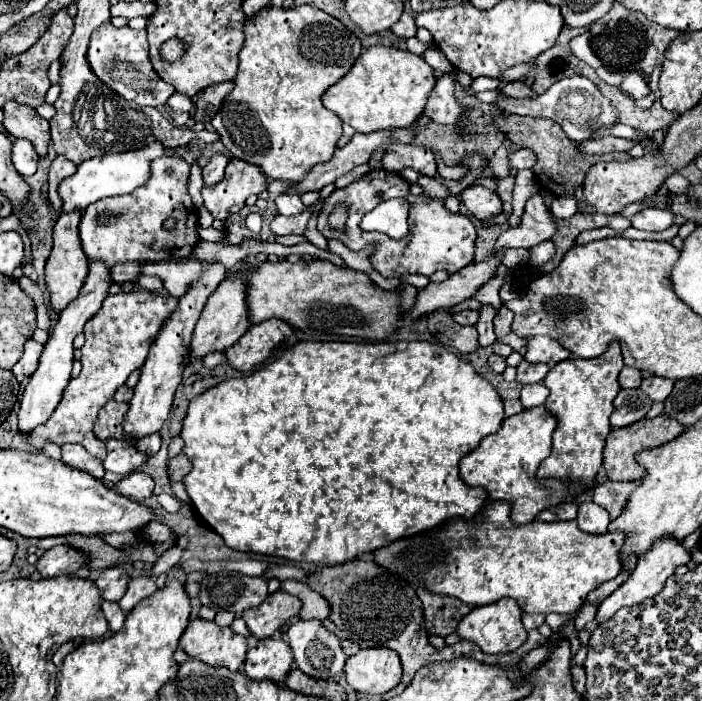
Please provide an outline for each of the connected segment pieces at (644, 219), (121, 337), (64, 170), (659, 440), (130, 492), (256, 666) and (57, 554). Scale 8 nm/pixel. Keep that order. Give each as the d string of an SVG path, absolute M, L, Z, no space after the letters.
M645 208L637 212L631 218L631 226L637 230L647 230L647 232L661 232L669 228L675 220L675 214L671 210L659 210L659 208Z
M139 288L131 292L119 292L119 294L107 296L107 300L103 302L103 308L83 328L85 346L81 348L83 352L81 374L69 382L51 418L27 434L29 444L37 450L43 450L45 442L53 442L57 446L75 442L87 448L91 456L103 460L107 456L107 448L105 448L105 442L101 442L93 434L93 422L99 410L109 400L113 400L115 390L125 384L129 374L139 370L145 364L149 348L155 342L157 332L163 326L163 320L169 316L169 312L175 310L175 306L177 306L177 298L161 296Z
M57 156L51 164L51 170L49 170L49 202L55 210L55 214L59 216L59 208L61 208L61 200L59 200L59 194L57 194L57 188L59 188L59 182L65 180L67 176L73 176L75 174L75 164L65 160L65 156Z
M665 414L657 416L657 418L643 418L627 428L615 428L609 432L607 436L607 444L605 444L605 450L603 450L603 466L607 470L607 478L609 480L633 480L633 478L641 478L643 476L643 468L639 468L637 460L635 460L635 454L641 452L641 450L649 450L649 448L655 448L655 446L661 446L665 442L671 442L675 440L681 432L683 432L683 424L679 424L675 418L669 418Z
M133 472L127 478L123 478L115 490L131 500L145 500L153 494L153 488L155 488L155 482L149 474Z
M259 640L247 652L245 674L251 680L273 680L275 684L285 684L287 672L293 664L293 652L285 640Z
M61 544L47 550L35 566L43 578L51 578L51 576L61 576L61 574L75 574L85 564L87 564L87 556L83 558L83 554L75 552L75 548Z

